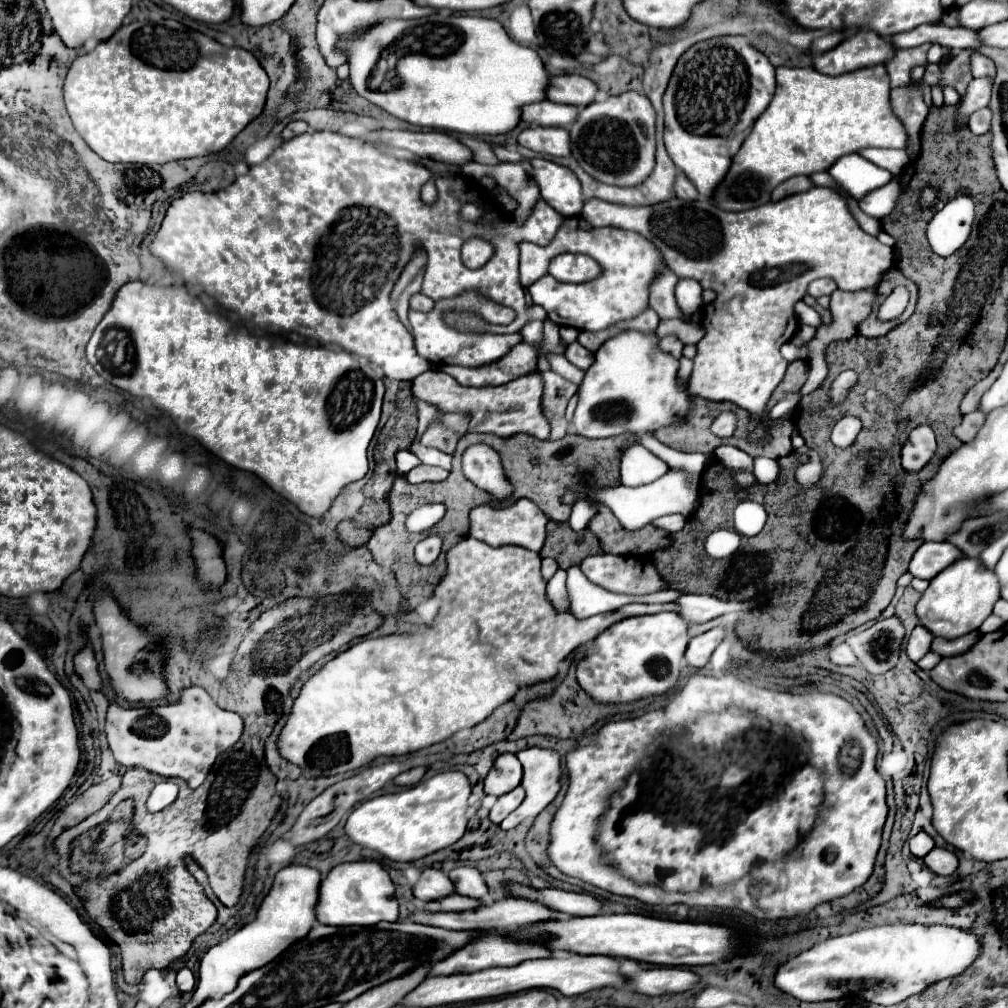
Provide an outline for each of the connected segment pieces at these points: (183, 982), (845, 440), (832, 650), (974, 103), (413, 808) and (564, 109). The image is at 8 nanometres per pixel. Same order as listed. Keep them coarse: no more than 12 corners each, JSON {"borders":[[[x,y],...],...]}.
{"borders":[[[189,968],[177,972],[177,986],[181,992],[195,988],[195,976]],[[851,415],[835,424],[831,441],[845,449],[854,443],[862,423]],[[847,644],[829,646],[831,662],[855,666],[857,656]],[[977,78],[961,98],[961,118],[985,108],[991,98],[991,78]],[[439,772],[361,802],[347,836],[413,862],[467,828],[471,784]],[[549,100],[521,108],[521,120],[535,126],[569,128],[577,108]]]}

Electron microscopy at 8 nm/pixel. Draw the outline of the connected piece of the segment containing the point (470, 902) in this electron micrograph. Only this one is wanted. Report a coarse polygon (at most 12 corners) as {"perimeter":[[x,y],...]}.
{"perimeter":[[459,894],[425,904],[429,912],[467,912],[481,900]]}

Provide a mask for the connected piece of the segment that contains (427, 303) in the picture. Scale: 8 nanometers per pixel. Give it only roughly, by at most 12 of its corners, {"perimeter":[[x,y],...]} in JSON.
{"perimeter":[[423,294],[411,298],[411,308],[433,310],[433,300]]}

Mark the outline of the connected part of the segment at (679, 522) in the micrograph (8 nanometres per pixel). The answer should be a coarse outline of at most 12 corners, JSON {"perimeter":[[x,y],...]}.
{"perimeter":[[681,514],[655,518],[651,524],[665,532],[679,532],[687,518]]}

